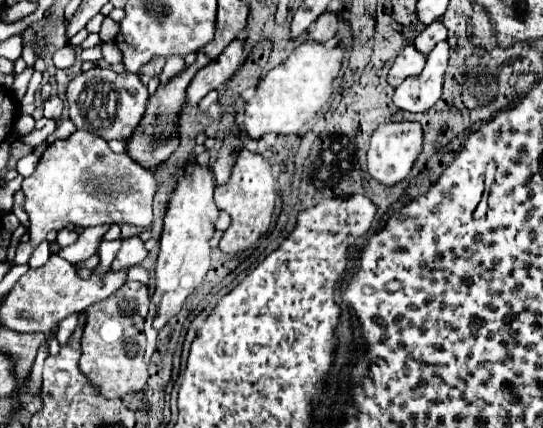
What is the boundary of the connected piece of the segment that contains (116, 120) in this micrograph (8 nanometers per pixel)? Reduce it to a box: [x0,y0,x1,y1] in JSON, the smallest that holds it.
[66,69,148,141]

